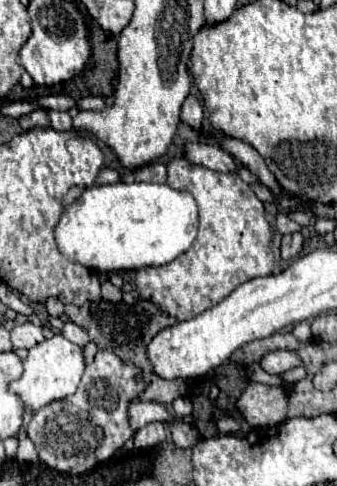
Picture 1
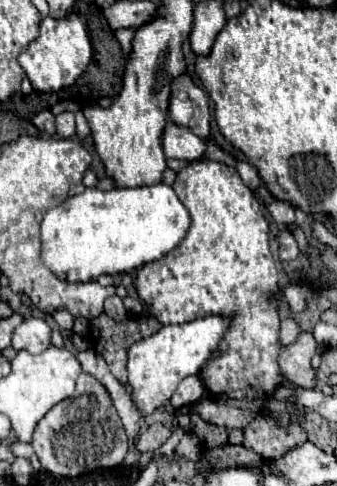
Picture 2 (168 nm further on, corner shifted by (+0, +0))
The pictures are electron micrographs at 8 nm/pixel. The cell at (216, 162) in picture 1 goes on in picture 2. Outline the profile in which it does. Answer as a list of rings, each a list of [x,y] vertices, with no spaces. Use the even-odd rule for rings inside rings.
[[[168,123],[162,137],[164,155],[184,161],[200,161],[206,153],[206,141],[196,137],[190,129],[176,123]]]

